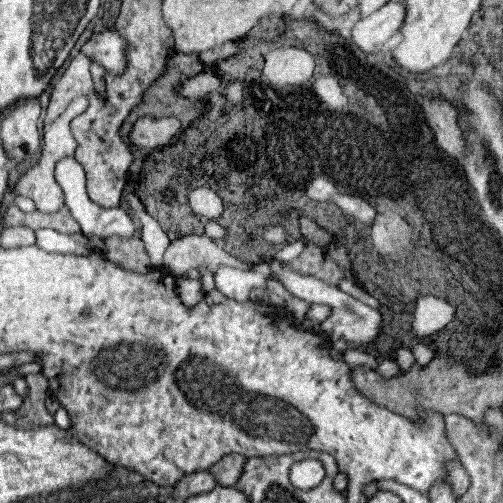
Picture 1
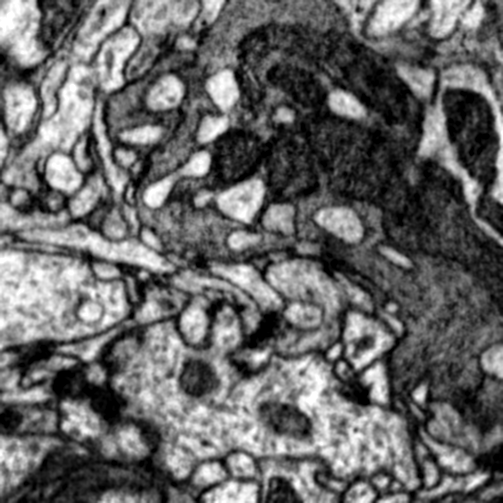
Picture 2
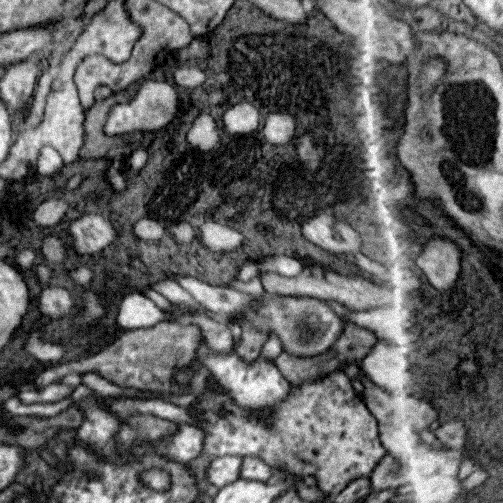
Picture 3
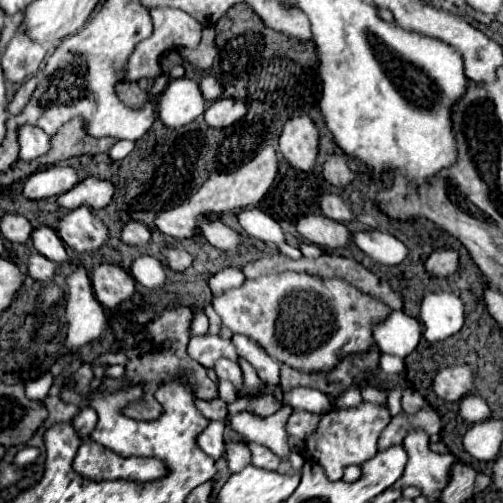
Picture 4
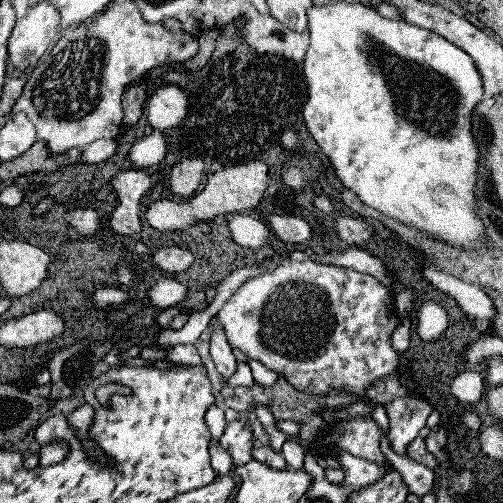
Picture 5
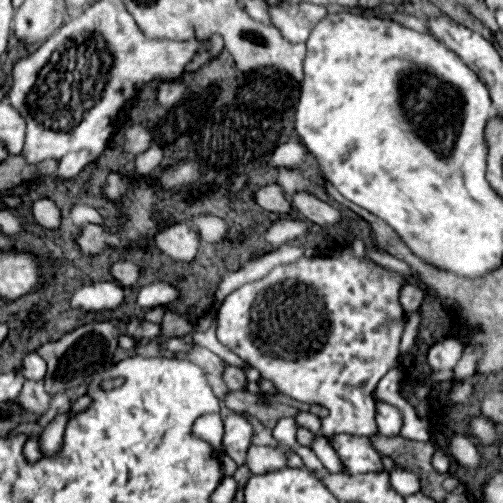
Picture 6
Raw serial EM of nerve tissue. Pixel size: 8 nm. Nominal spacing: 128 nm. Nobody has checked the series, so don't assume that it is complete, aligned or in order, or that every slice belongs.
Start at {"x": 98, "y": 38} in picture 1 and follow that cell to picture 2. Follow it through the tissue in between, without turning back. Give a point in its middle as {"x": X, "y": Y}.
{"x": 76, "y": 98}

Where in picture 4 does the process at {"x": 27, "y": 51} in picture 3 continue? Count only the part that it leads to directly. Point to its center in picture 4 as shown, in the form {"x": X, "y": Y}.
{"x": 57, "y": 15}

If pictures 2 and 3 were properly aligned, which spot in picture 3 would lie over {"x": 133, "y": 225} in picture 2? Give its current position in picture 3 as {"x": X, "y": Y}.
{"x": 134, "y": 232}

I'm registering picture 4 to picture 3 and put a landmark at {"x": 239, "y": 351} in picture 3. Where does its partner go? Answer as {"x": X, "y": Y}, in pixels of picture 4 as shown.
{"x": 238, "y": 344}

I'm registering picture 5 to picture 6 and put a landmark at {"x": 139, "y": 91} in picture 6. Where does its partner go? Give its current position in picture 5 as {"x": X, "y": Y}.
{"x": 139, "y": 91}

